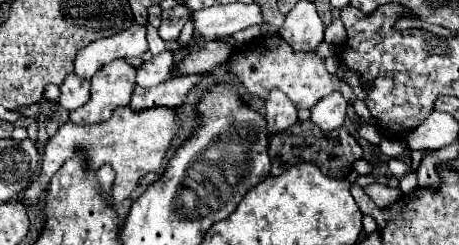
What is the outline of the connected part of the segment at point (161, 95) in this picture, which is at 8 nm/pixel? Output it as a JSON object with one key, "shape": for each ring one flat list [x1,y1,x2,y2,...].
{"shape":[[187,75,175,77,165,83,159,83,151,89,135,87,131,109,147,109,147,107,181,107,187,101,189,91,193,91,203,79,211,75]]}

